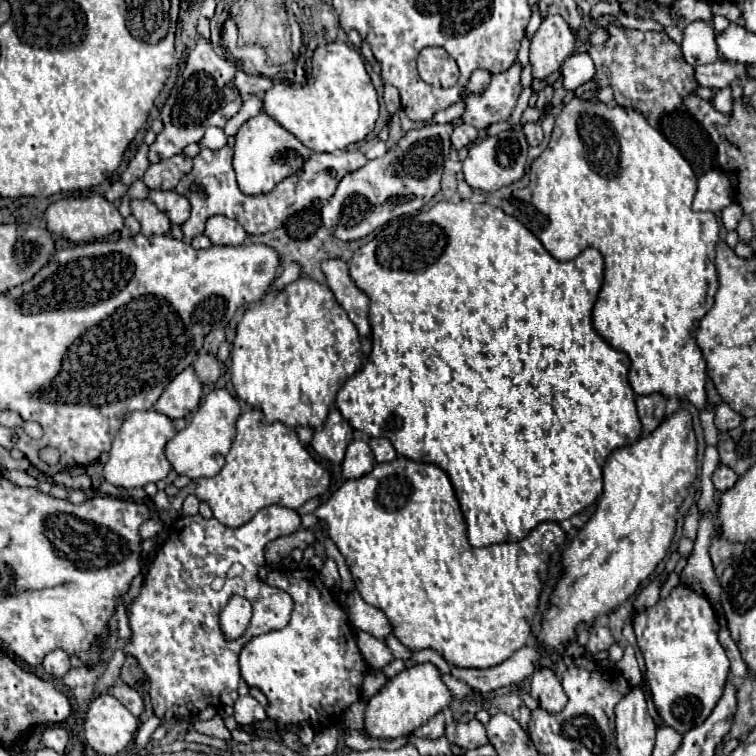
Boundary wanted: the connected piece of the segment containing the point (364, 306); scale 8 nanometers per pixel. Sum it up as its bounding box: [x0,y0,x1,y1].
[322,259,370,337]

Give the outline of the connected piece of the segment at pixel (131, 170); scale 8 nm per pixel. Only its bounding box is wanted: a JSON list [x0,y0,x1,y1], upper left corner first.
[120,143,150,185]

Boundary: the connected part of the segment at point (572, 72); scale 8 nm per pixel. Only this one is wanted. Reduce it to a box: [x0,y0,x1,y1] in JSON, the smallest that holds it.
[562,53,596,91]

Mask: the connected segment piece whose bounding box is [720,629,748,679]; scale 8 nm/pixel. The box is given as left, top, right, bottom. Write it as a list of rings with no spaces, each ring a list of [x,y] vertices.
[[[720,629],[720,643],[722,643],[722,647],[726,649],[726,655],[728,655],[730,661],[730,675],[744,679],[744,677],[748,675],[748,665],[744,663],[738,645],[732,641],[730,633],[724,631],[724,629]]]

